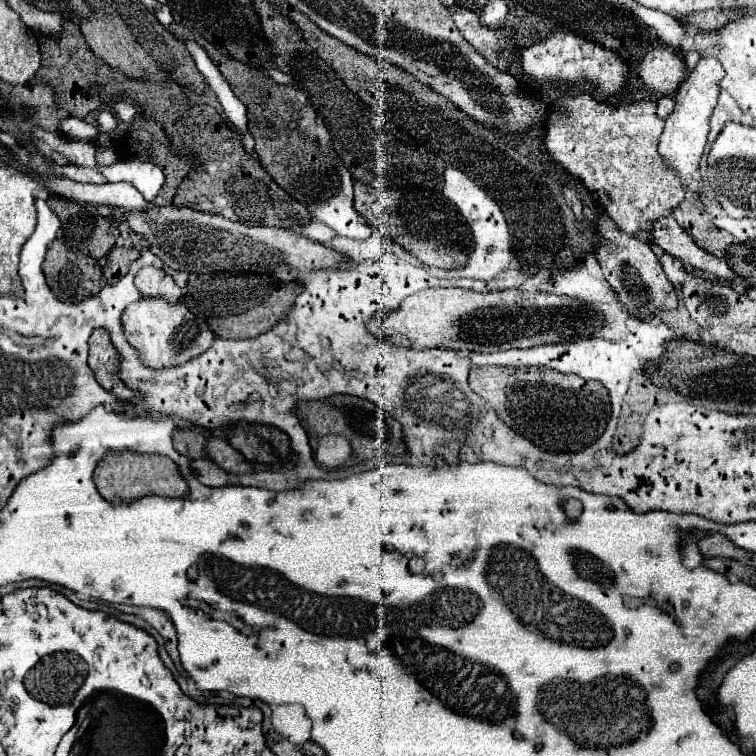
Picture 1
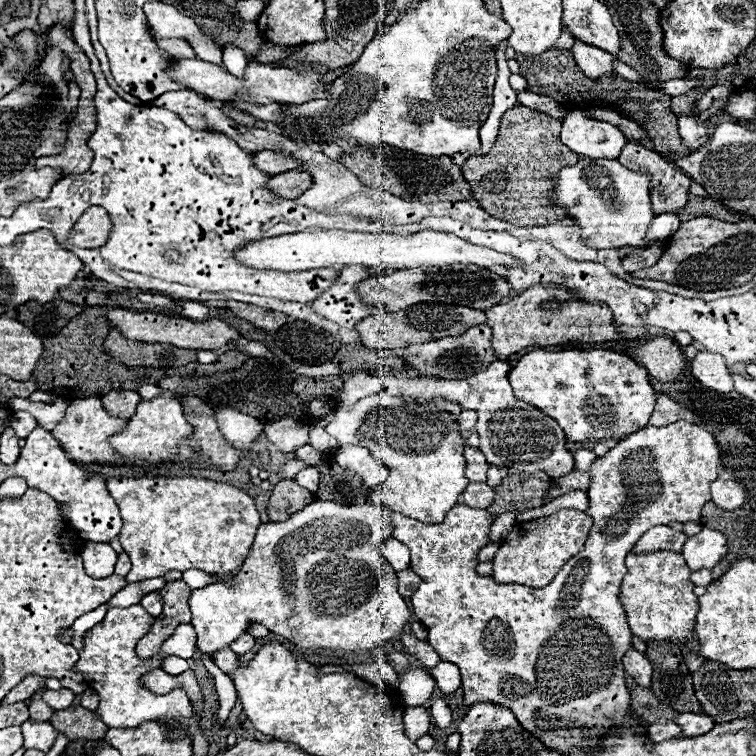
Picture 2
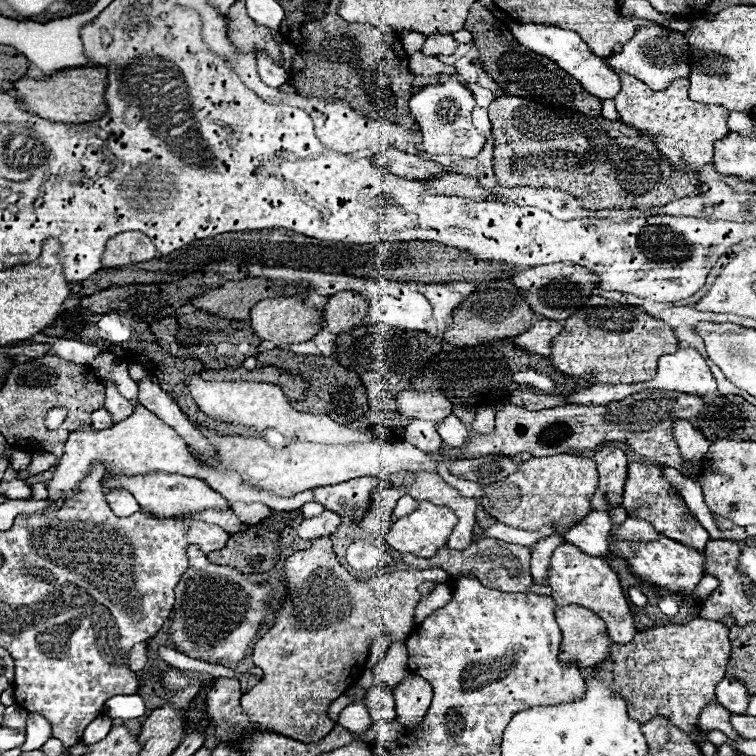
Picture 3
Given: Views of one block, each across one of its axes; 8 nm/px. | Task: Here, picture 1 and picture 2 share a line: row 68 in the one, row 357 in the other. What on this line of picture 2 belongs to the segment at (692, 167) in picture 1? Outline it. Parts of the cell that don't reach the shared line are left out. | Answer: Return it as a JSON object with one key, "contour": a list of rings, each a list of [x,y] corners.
{"contour":[[[700,350],[694,360],[690,360],[692,376],[706,388],[716,390],[716,392],[732,392],[734,382],[728,374],[726,360],[720,354]]]}

